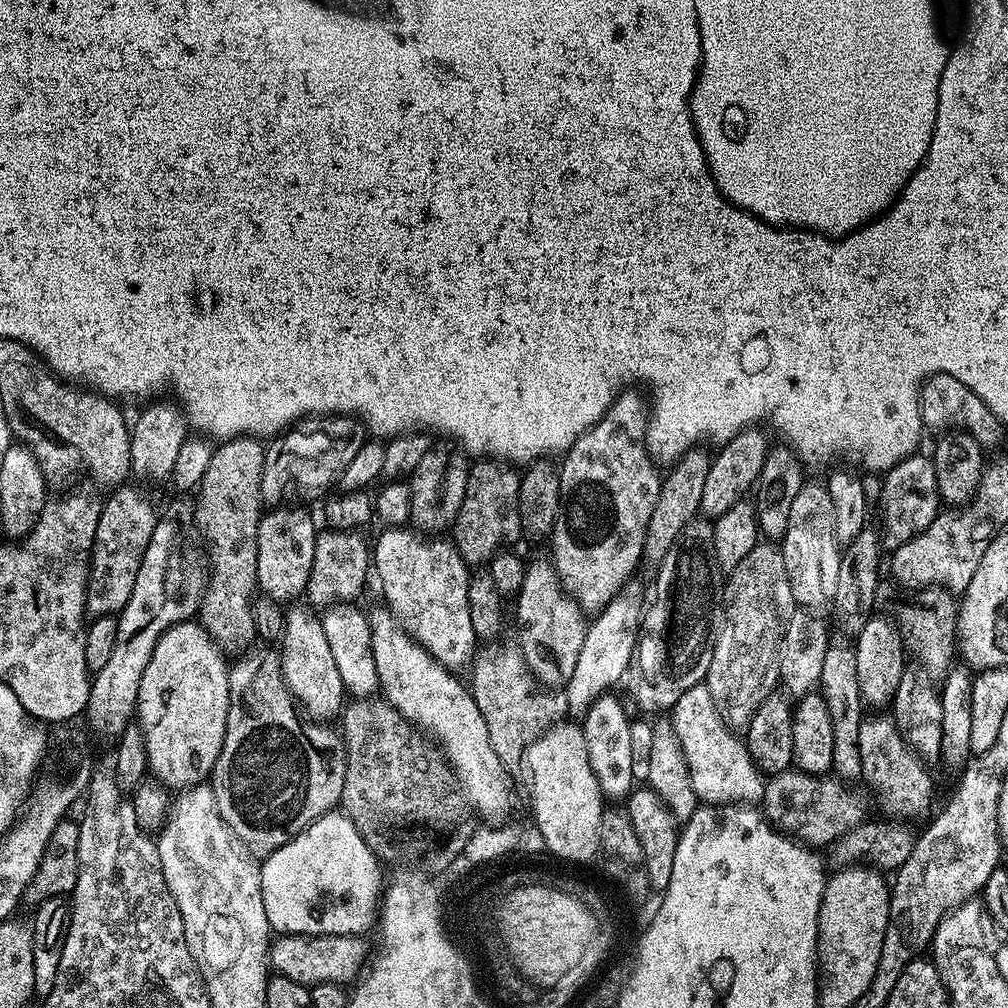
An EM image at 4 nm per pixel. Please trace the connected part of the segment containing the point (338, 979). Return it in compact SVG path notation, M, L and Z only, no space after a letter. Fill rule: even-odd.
M280 934L271 941L266 960L275 975L285 976L299 984L311 986L322 982L334 982L341 986L348 986L361 975L362 965L365 963L364 939L365 937L360 934L310 937Z

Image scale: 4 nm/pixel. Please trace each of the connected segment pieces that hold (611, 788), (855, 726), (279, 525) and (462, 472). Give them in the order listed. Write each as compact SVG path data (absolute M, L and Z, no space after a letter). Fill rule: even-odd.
M613 694L598 697L590 706L588 713L582 717L582 727L586 738L586 754L590 758L590 770L598 778L600 793L612 802L624 802L632 795L634 778L632 752L630 751L630 726L632 720L620 700Z
M836 635L831 637L826 658L822 661L822 678L818 690L824 697L826 706L830 709L830 718L834 722L834 758L831 771L840 778L859 777L862 754L859 750L858 730L862 730L866 705L858 686L858 658L851 639L843 640Z
M272 506L263 513L258 526L258 562L256 582L259 591L277 602L292 602L305 591L314 566L314 542L318 527L304 508Z
M433 443L410 475L410 524L424 534L440 534L443 528L444 531L451 529L462 506L462 498L466 498L469 457L455 443L444 443L448 444Z

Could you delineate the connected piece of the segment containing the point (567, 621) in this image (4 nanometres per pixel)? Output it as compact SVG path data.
M547 559L536 560L525 567L514 603L516 628L520 631L518 647L526 666L532 671L534 679L545 688L563 689L570 682L570 674L574 674L578 653L582 650L585 613L564 593L556 568Z

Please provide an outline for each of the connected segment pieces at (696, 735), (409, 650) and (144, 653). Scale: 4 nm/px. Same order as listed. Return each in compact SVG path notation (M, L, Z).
M699 684L682 698L678 698L676 707L671 709L670 719L682 742L686 760L690 766L691 782L697 801L704 804L746 804L760 802L764 794L765 773L757 768L752 755L748 753L747 743L740 740L735 731L725 724L710 690Z
M387 606L367 609L370 650L376 671L376 683L383 699L402 718L427 734L444 753L444 759L456 774L465 801L484 816L504 816L512 804L508 772L500 761L501 753L486 730L486 722L472 693L455 680L453 673L439 664L419 642L413 640Z
M176 498L157 515L154 534L150 534L150 546L142 554L142 566L138 566L138 578L134 578L134 590L130 602L116 616L118 634L114 651L106 666L92 676L90 698L86 709L87 727L109 732L112 738L133 723L136 716L138 686L146 662L158 644L158 638L175 624L193 619L200 611L204 587L208 584L209 567L202 551L200 533L196 530L196 505L191 499Z

